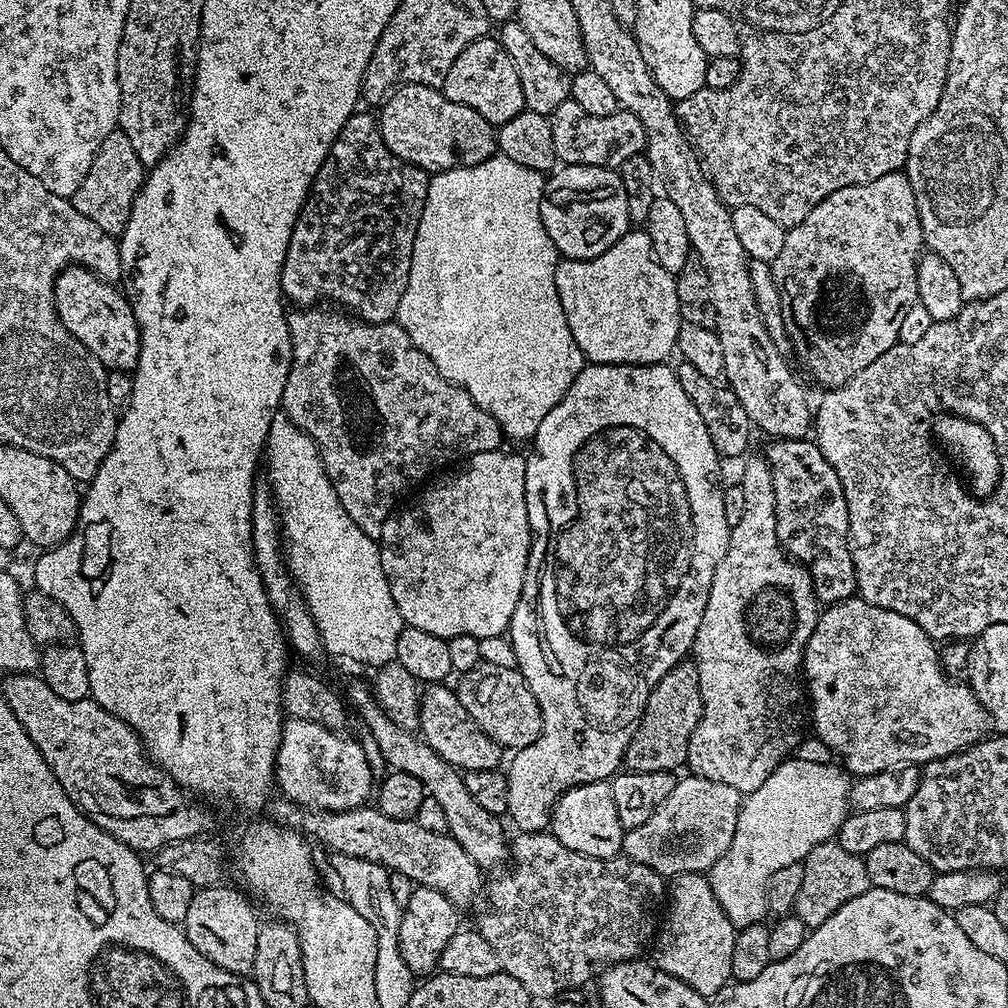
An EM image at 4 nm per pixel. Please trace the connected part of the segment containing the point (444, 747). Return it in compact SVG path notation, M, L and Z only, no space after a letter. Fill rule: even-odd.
M447 683L429 684L420 694L419 735L446 762L454 767L469 772L470 770L499 769L502 749L498 742L491 740L480 727L466 714L466 706L456 697Z

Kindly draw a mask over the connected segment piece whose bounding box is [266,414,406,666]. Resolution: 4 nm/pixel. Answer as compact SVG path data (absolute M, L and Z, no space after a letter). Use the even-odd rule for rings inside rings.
M278 414L270 422L270 430L268 431L268 443L266 445L266 468L268 464L267 483L272 489L272 498L276 501L276 510L280 527L282 529L283 539L286 541L286 563L289 572L292 574L293 580L300 588L300 593L304 596L304 601L308 607L308 612L314 618L314 622L318 626L318 634L324 643L324 651L330 657L341 656L344 660L353 660L356 664L372 664L371 666L383 666L393 663L396 659L396 651L398 650L398 634L402 634L402 630L406 626L402 614L398 610L398 606L394 602L394 594L390 594L390 582L386 582L386 574L382 570L382 558L380 557L379 543L373 537L368 536L365 532L360 532L358 526L352 524L352 519L344 514L342 510L342 502L336 500L334 494L334 486L330 482L330 478L324 469L324 463L320 457L318 446L313 440L304 433L300 427L294 422L290 422L290 418L283 414Z

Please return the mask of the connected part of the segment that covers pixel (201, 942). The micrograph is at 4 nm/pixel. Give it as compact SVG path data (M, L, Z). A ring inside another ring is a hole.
M226 884L197 889L182 927L190 939L190 944L203 957L228 973L246 976L251 973L256 958L260 920L257 920L247 900L249 897L241 889L238 890L230 889Z

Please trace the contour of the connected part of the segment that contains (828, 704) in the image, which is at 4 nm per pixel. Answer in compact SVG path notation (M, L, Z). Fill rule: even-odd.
M854 595L848 600L839 600L836 604L827 605L817 615L814 634L810 634L810 638L804 647L802 680L806 685L807 699L810 701L811 731L822 742L826 742L826 746L830 746L832 753L839 757L843 767L853 777L878 774L887 768L899 768L906 764L918 764L921 766L929 764L931 760L944 758L955 752L960 752L972 744L980 743L981 740L985 739L987 732L984 731L989 731L990 728L986 710L982 706L982 702L978 702L978 698L972 693L971 687L959 679L949 678L944 673L944 667L940 665L937 641L928 636L926 630L922 630L922 626L918 626L918 622L906 618L906 614L894 614L894 610L874 606L870 602L860 599L859 595Z

